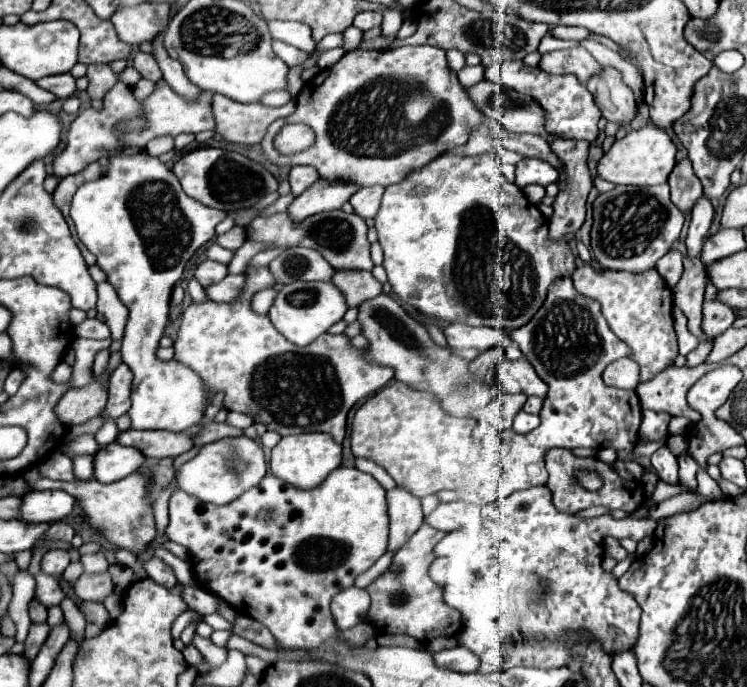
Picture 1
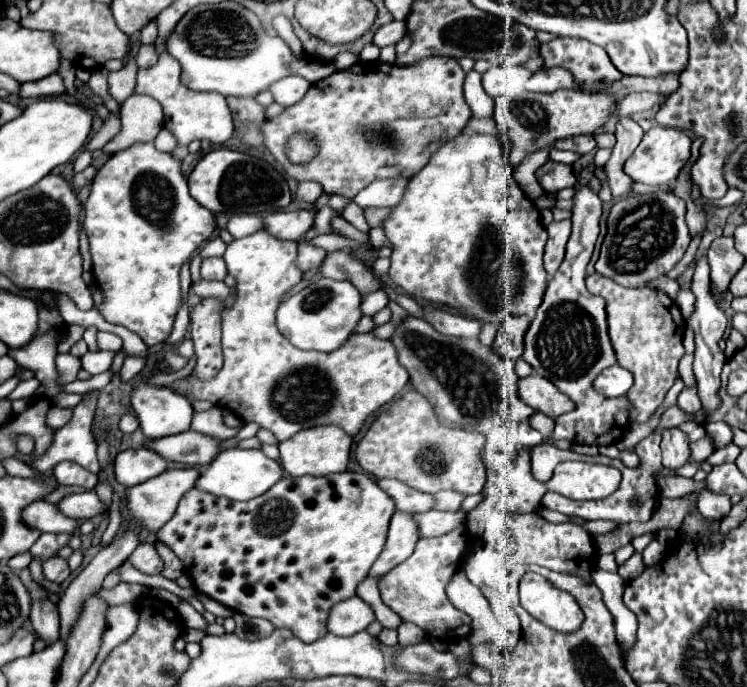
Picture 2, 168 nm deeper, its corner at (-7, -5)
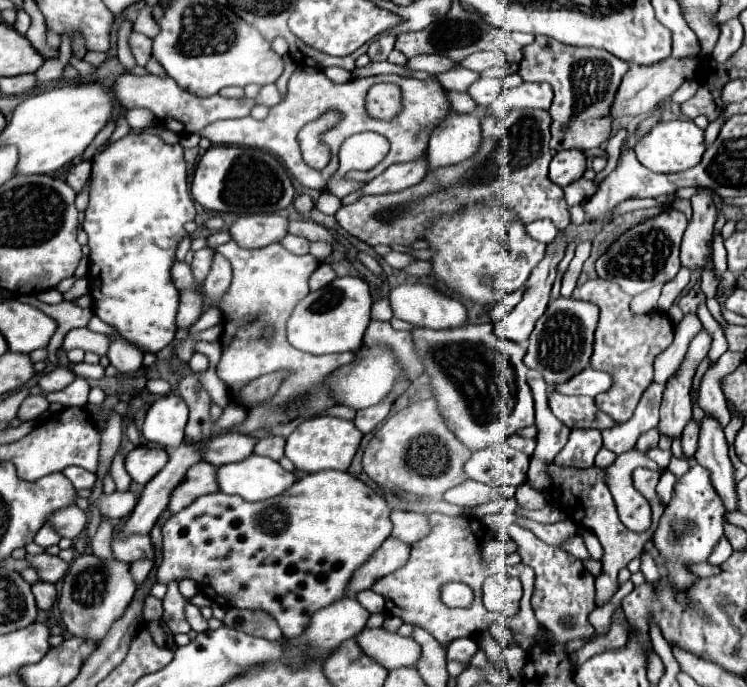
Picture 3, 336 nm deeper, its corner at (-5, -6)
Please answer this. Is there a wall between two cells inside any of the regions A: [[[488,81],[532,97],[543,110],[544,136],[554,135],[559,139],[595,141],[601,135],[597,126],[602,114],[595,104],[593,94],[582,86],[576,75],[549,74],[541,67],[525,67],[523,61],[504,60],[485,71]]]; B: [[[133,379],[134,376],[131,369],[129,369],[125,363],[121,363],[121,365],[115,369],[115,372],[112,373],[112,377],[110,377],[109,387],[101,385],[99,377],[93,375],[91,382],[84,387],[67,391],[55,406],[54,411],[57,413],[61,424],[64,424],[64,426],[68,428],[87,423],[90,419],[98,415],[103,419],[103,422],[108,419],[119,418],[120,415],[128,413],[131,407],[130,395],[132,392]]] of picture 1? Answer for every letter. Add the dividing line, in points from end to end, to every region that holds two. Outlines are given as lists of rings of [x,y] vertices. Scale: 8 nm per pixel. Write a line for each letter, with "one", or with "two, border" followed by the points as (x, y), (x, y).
A: one
B: two, border (108, 387), (107, 400), (99, 415)

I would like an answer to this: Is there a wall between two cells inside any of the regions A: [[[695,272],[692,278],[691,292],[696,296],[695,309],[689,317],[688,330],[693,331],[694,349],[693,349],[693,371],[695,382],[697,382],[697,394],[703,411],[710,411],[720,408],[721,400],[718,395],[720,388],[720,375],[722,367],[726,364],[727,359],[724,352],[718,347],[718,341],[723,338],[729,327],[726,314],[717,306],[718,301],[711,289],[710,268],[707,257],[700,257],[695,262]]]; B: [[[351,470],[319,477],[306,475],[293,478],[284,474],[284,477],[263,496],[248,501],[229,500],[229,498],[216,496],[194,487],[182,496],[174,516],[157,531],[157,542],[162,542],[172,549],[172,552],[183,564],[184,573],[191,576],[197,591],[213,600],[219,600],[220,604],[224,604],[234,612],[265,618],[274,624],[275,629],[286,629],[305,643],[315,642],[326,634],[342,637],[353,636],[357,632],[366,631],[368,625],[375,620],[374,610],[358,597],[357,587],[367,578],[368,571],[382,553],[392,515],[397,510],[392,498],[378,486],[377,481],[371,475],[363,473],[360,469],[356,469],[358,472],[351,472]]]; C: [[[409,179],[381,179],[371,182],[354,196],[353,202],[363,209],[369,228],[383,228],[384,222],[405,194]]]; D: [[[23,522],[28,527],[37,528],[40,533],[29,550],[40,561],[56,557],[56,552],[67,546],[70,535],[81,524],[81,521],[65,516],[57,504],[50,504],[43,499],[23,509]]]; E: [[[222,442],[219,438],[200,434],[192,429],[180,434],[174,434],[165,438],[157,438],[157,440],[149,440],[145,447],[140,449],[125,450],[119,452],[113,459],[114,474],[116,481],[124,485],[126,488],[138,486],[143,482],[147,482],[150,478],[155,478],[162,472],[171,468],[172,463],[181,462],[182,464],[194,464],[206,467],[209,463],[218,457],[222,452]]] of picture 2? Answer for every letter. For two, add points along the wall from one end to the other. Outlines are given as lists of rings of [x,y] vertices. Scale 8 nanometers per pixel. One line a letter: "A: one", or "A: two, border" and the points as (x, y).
A: one
B: two, border (356, 595), (338, 601), (329, 610), (326, 618), (329, 633)
C: two, border (392, 207), (368, 206), (362, 208)
D: two, border (40, 534), (42, 532), (62, 532), (69, 535)
E: two, border (145, 446), (156, 451), (170, 465)

